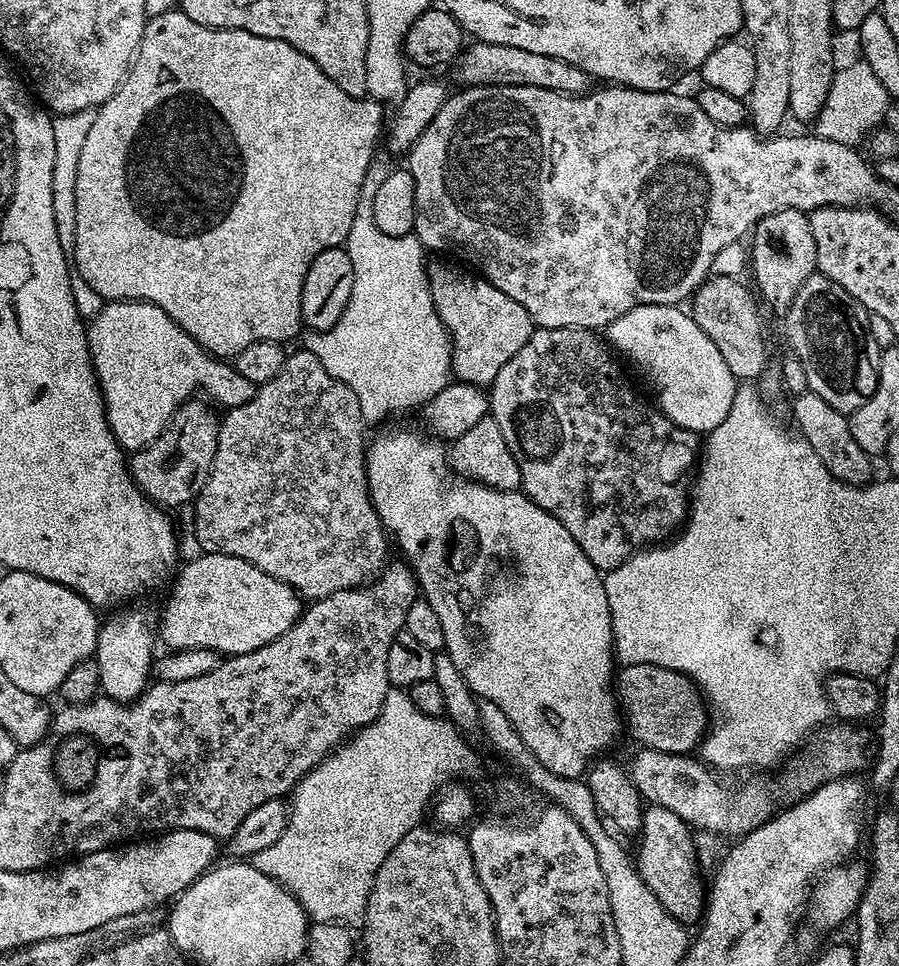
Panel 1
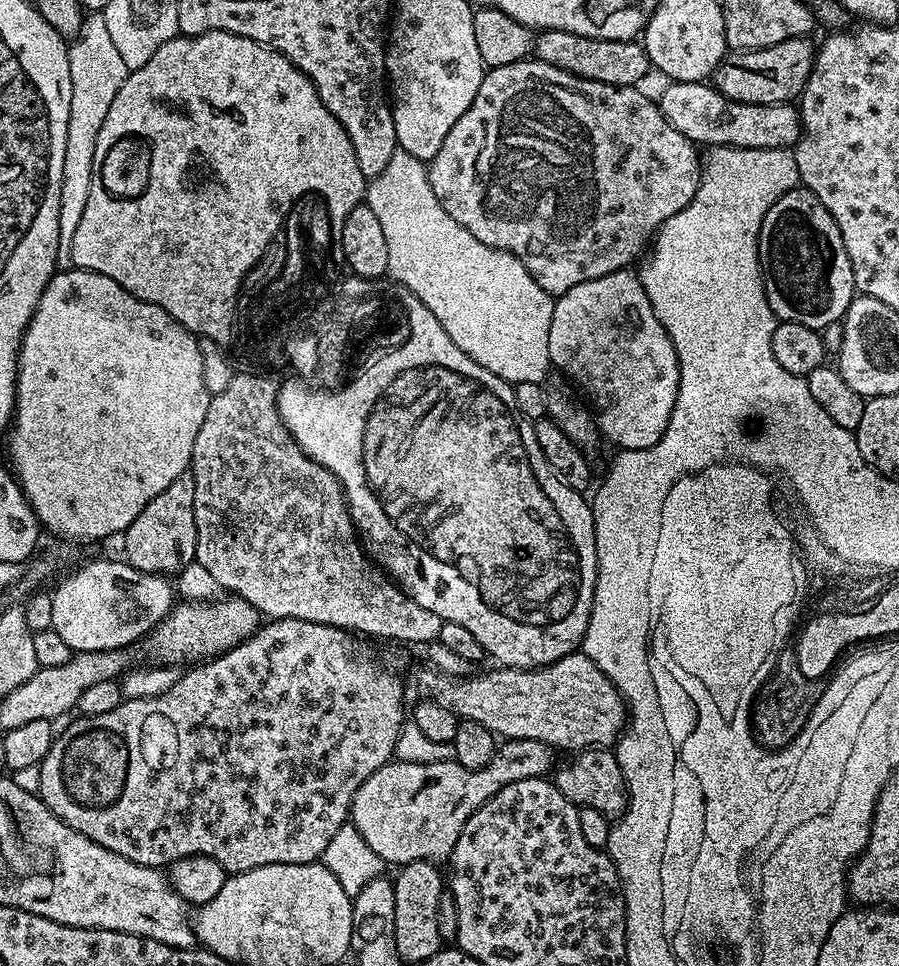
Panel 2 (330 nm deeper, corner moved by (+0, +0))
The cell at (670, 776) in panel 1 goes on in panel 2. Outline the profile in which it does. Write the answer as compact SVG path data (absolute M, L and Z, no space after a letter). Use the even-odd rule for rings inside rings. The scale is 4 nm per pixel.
M504 740L497 747L494 758L482 770L466 770L466 766L456 763L455 760L446 762L430 762L429 764L415 764L414 762L402 762L393 759L383 764L358 790L352 799L352 811L350 813L350 824L355 835L378 854L378 858L385 865L403 866L410 862L419 860L431 860L433 862L447 861L454 850L454 842L458 842L458 834L462 834L462 826L488 801L491 796L498 794L502 786L510 782L518 782L522 778L544 778L553 771L552 764L553 749L547 744L537 740Z

